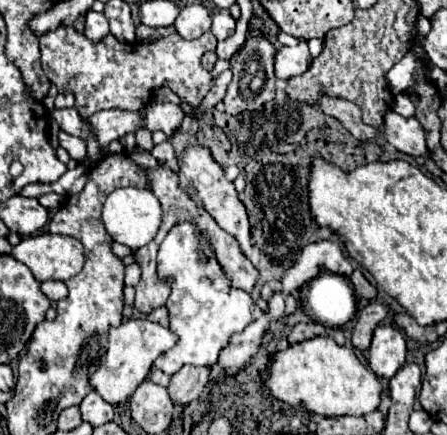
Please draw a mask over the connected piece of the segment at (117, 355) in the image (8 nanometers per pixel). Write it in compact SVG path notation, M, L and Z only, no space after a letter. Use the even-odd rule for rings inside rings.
M131 318L131 320L125 320L121 326L111 328L105 362L93 374L89 374L89 382L91 382L93 390L105 402L109 402L113 406L125 402L135 392L135 388L147 378L147 374L153 366L153 360L159 354L173 348L175 342L177 342L177 336L169 328L163 328L163 326L143 320L143 318L139 318L139 320Z

